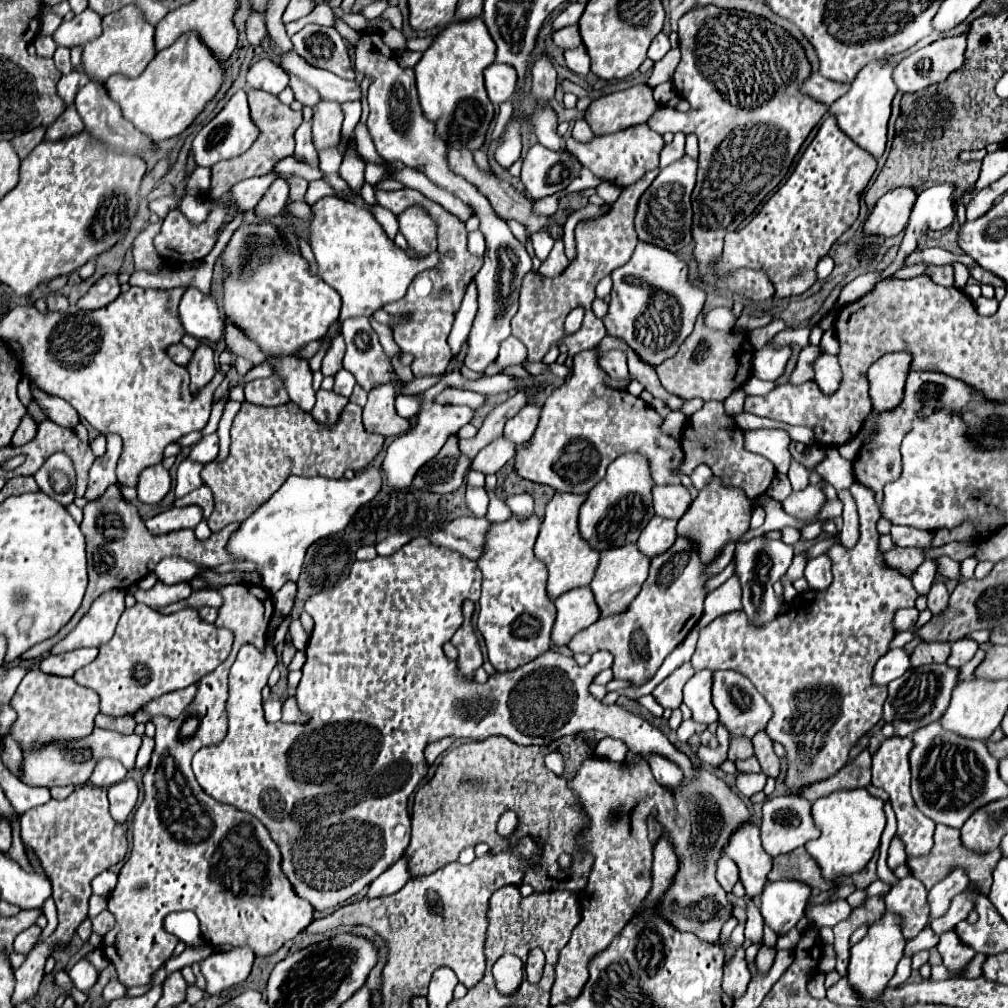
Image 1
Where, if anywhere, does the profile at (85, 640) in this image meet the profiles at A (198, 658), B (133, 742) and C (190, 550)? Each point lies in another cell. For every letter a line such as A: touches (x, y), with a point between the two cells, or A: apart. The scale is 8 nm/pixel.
A: touches (114, 631)
B: apart
C: touches (86, 612)

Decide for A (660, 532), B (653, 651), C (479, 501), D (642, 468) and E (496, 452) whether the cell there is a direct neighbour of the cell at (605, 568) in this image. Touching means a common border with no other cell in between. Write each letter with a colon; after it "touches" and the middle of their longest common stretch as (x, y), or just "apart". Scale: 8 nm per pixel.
A: touches (642, 552)
B: touches (634, 597)
C: apart
D: touches (617, 546)
E: apart

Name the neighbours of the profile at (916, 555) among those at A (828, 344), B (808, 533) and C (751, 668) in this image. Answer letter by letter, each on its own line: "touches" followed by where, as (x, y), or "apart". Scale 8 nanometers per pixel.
A: apart
B: apart
C: touches (894, 567)

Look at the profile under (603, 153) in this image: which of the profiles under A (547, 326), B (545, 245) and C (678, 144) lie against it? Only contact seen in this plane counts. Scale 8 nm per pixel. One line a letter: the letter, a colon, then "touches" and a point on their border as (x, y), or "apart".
A: touches (640, 177)
B: apart
C: touches (659, 155)

